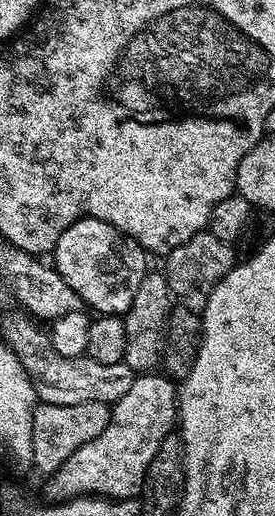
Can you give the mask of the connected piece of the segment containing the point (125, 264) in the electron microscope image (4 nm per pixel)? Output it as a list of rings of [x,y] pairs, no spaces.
[[[81,218],[64,228],[64,236],[60,236],[52,251],[52,265],[64,284],[98,316],[124,316],[132,308],[136,288],[140,288],[140,280],[148,272],[146,258],[147,251],[140,243],[112,224],[95,218]]]

